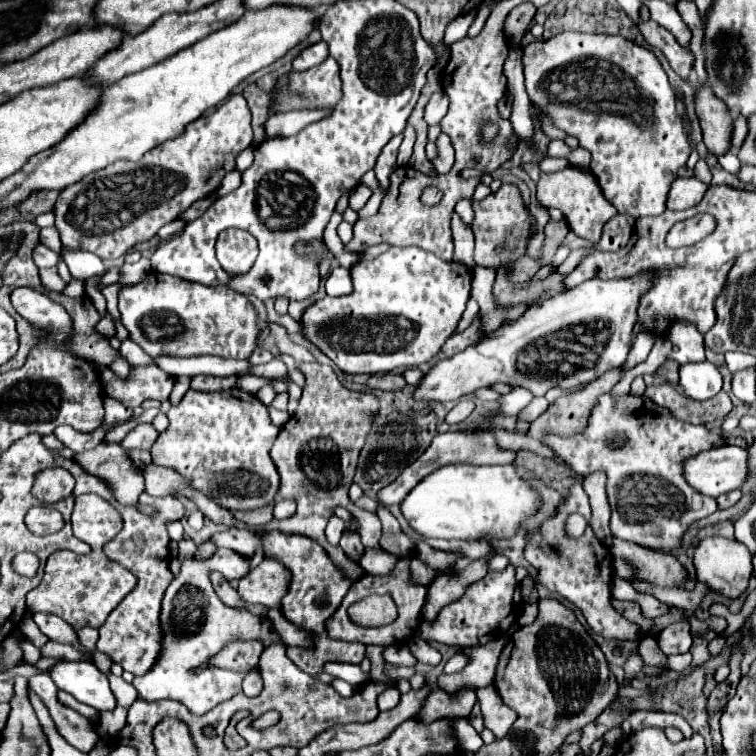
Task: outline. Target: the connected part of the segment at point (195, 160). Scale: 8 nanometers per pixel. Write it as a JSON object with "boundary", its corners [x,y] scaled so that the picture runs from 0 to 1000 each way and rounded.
{"boundary":[[[317,123],[304,131],[317,134],[312,142],[302,134],[286,149],[267,152],[233,184],[190,202],[188,213],[156,213],[82,250],[71,274],[82,327],[119,332],[138,345],[159,343],[180,321],[198,319],[214,298],[235,290],[257,266],[286,253],[299,229],[296,221],[310,221],[312,205],[333,189],[325,131]]]}

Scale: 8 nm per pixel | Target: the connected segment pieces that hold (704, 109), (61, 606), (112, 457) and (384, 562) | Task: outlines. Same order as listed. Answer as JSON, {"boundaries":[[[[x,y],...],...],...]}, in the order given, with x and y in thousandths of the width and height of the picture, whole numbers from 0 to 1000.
{"boundaries":[[[[937,112],[923,115],[921,120],[921,152],[926,157],[931,192],[939,202],[955,205],[966,197],[968,179],[968,152],[955,134],[950,134]]],[[[124,726],[119,734],[103,734],[98,729],[71,729],[58,750],[58,763],[48,779],[34,787],[34,803],[40,811],[69,811],[95,827],[98,835],[108,829],[130,832],[138,827],[148,806],[172,784],[180,763],[161,747],[143,742],[143,737]]],[[[135,586],[127,594],[101,599],[98,610],[116,626],[138,634],[151,644],[151,655],[161,668],[180,668],[190,649],[188,623],[175,612],[159,586]]],[[[484,725],[474,745],[485,759],[505,761],[521,751],[525,739],[509,728]]]]}

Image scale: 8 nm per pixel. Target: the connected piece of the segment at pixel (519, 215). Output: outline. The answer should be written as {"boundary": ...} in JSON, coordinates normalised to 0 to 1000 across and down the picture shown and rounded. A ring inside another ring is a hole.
{"boundary":[[[664,242],[664,247],[656,255],[648,255],[638,266],[624,266],[627,276],[627,292],[624,292],[624,308],[630,313],[630,329],[627,329],[627,348],[635,353],[651,353],[661,356],[667,351],[680,348],[685,340],[696,335],[696,327],[701,316],[709,311],[709,292],[698,282],[688,250],[675,242]],[[659,324],[669,324],[669,332],[656,335]]]}

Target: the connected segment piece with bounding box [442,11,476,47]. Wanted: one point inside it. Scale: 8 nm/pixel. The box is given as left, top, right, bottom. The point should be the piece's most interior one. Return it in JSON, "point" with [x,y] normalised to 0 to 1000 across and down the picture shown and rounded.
{"point":[606,37]}

